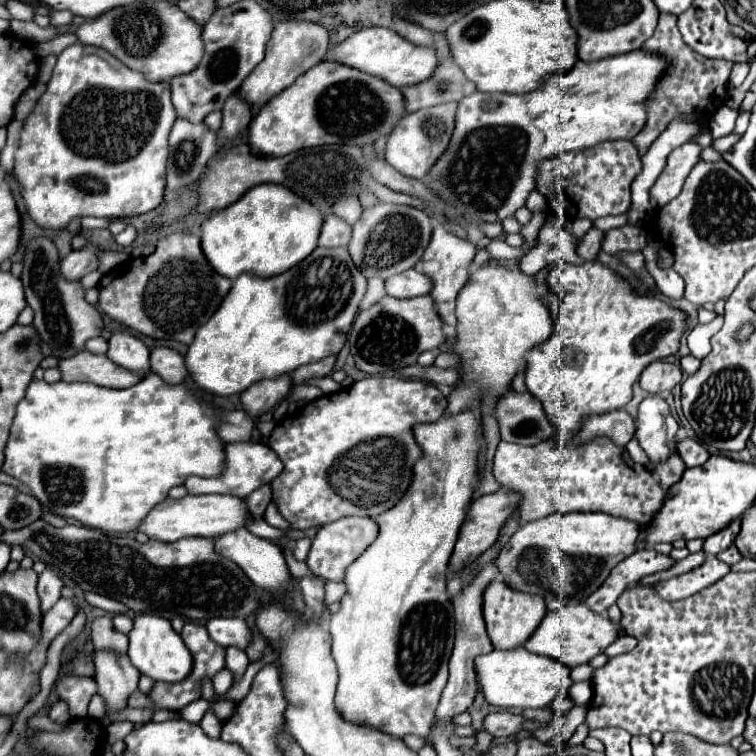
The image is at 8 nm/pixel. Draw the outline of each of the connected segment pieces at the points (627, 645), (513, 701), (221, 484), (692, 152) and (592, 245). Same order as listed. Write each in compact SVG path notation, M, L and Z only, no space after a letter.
M620 636L614 644L610 644L610 648L606 648L604 654L606 654L608 658L614 658L614 656L618 656L618 654L630 652L634 646L636 646L636 640L634 640L632 636Z
M524 646L514 650L492 650L486 656L476 660L478 684L486 700L503 709L510 708L546 708L560 694L568 694L572 686L570 672L560 660L550 660L548 656L538 656L528 652Z
M226 442L224 444L224 470L216 478L200 478L200 476L188 476L184 482L184 488L188 494L230 494L238 498L250 496L256 488L268 484L274 476L278 476L278 456L262 442Z
M684 144L682 148L676 148L670 156L668 156L668 164L662 170L660 178L656 180L654 188L650 190L650 204L658 210L664 204L668 204L680 190L682 190L682 182L686 180L686 176L690 174L690 170L694 168L694 164L700 162L700 150L698 144Z
M590 228L590 232L582 238L580 246L578 246L578 256L582 256L584 260L594 260L598 250L600 250L600 244L602 244L602 238L604 238L604 232L596 230L596 228Z

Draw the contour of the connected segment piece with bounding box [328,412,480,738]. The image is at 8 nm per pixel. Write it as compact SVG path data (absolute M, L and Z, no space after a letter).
M462 412L462 416L442 416L438 422L434 424L416 424L414 426L414 436L424 452L422 460L418 460L418 466L414 466L414 480L406 492L406 496L400 500L400 504L396 504L390 512L384 512L382 516L376 516L374 520L380 526L380 534L378 538L372 542L372 546L358 558L354 560L348 570L346 570L346 594L340 600L340 610L336 614L332 614L328 630L332 634L332 658L338 666L338 692L336 692L336 708L342 712L342 716L346 716L350 722L366 722L370 726L380 724L378 728L386 734L392 734L396 738L402 738L406 734L416 734L416 736L428 736L430 734L430 726L434 722L434 712L442 694L442 688L446 686L448 680L448 660L454 648L454 608L452 602L446 594L446 568L448 568L448 560L452 556L456 538L458 538L458 530L464 522L464 508L470 504L472 500L472 478L476 476L476 454L478 454L478 438L480 438L480 418L478 412Z

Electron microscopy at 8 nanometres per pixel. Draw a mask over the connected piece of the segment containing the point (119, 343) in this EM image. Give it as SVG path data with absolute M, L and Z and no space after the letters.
M124 330L114 332L108 346L110 348L108 348L106 356L114 364L118 364L130 372L142 374L142 376L146 376L150 372L150 350L146 348L144 342L140 342L132 334L128 334Z

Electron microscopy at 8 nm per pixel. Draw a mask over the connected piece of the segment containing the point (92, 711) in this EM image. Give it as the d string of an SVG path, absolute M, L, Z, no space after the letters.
M94 696L92 700L90 700L90 706L88 706L88 716L90 718L102 718L102 714L106 712L106 702L104 702L104 698L102 696Z

